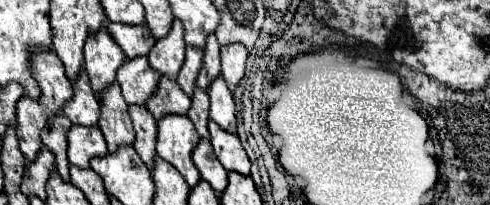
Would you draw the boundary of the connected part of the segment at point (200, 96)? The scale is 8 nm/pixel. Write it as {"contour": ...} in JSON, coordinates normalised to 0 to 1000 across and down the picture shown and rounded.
{"contour":[[[396,429],[396,478],[392,478],[392,527],[384,537],[384,576],[392,585],[400,644],[408,673],[429,683],[424,654],[424,585],[429,585],[429,478],[416,439]]]}

